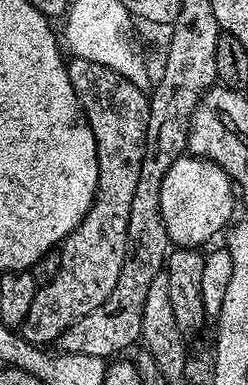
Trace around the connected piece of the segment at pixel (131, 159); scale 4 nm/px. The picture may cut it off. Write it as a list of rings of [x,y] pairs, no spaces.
[[[73,57],[67,63],[67,68],[70,84],[74,84],[74,92],[78,96],[78,104],[82,104],[82,112],[94,132],[94,144],[98,148],[98,188],[86,216],[59,247],[61,263],[57,276],[37,289],[34,304],[30,304],[30,312],[22,327],[23,341],[28,344],[55,343],[66,332],[66,328],[78,324],[82,316],[90,316],[90,312],[94,312],[94,308],[101,306],[114,292],[114,284],[118,284],[128,247],[130,203],[134,201],[138,171],[142,169],[142,152],[146,152],[149,95],[130,84],[126,76],[118,76],[118,72],[110,72],[106,64],[98,64],[94,60]]]

